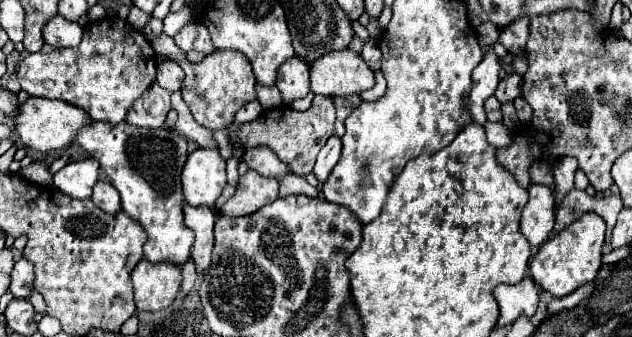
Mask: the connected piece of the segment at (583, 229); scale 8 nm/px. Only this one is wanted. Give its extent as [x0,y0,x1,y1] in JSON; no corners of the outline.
[528,213,606,297]

